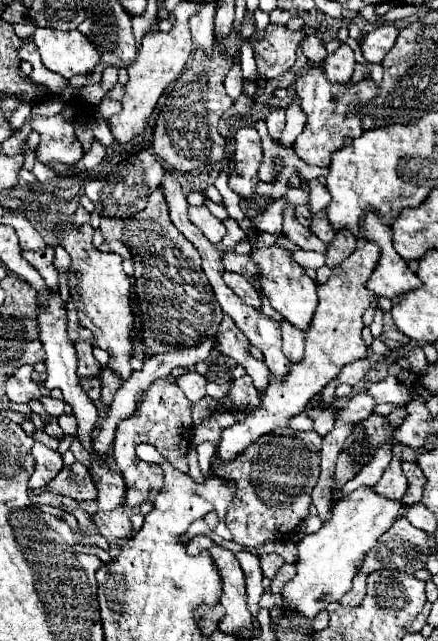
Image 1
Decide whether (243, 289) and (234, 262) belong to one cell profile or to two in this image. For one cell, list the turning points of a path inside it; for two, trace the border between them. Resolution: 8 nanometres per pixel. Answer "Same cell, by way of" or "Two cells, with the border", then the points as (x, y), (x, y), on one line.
Two cells, with the border (226, 271), (237, 273), (238, 275), (243, 276), (243, 278), (246, 278), (255, 287), (255, 290), (259, 293), (259, 296), (261, 297)

